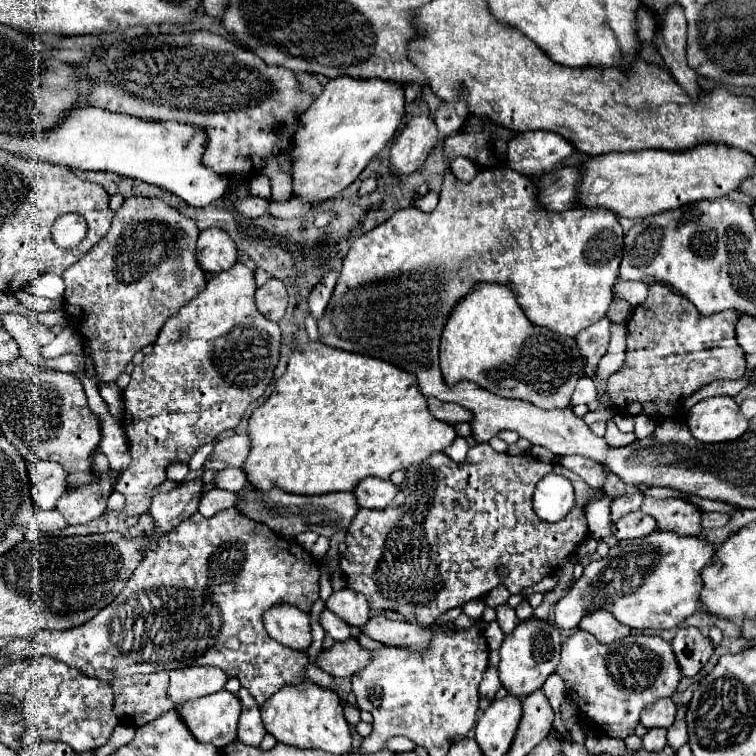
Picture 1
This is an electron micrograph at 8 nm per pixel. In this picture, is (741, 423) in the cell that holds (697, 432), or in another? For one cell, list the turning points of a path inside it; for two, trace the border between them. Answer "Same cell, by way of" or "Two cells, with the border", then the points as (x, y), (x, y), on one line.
Same cell, by way of (701, 435)

